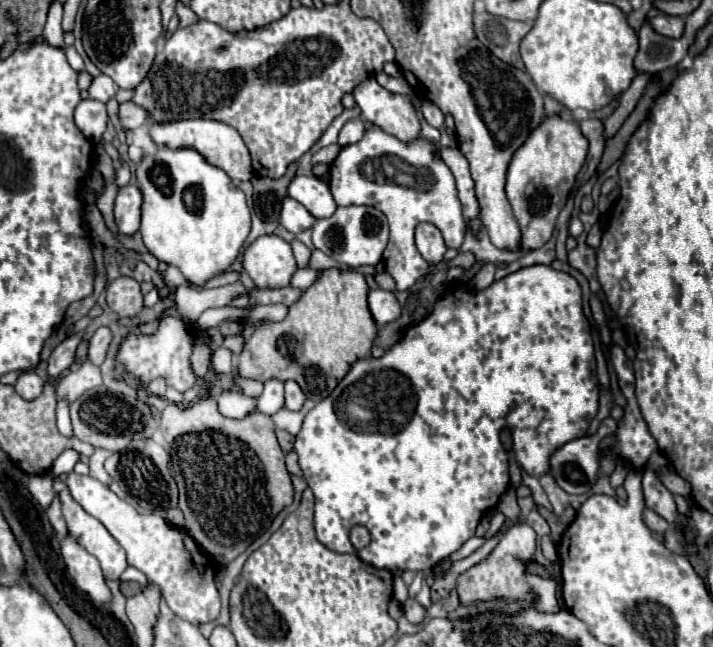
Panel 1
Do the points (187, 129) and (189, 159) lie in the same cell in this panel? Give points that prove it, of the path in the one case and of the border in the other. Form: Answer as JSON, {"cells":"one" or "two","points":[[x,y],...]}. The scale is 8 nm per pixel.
{"cells":"two","points":[[156,148],[163,146],[173,150],[193,148],[209,164],[221,168],[223,172],[226,172],[237,183]]}

